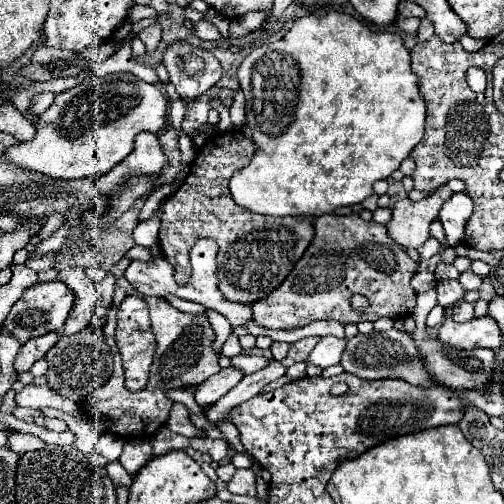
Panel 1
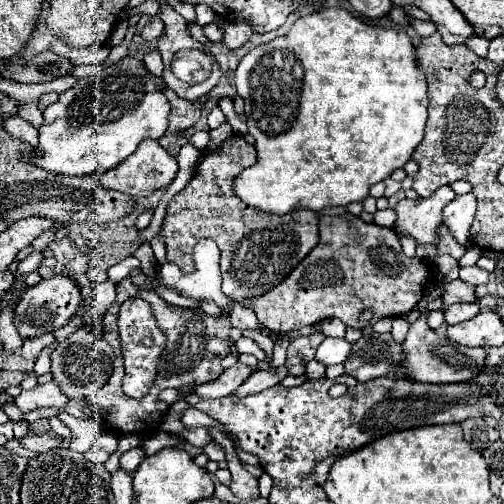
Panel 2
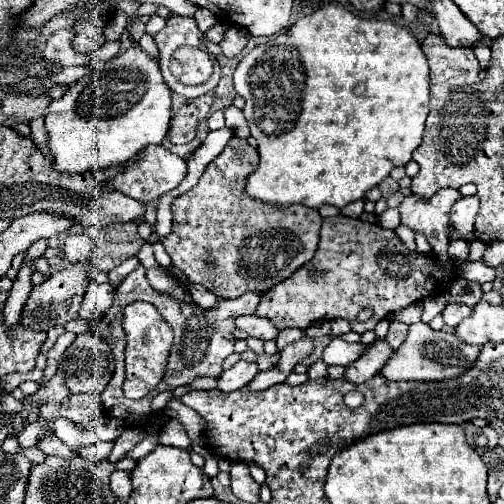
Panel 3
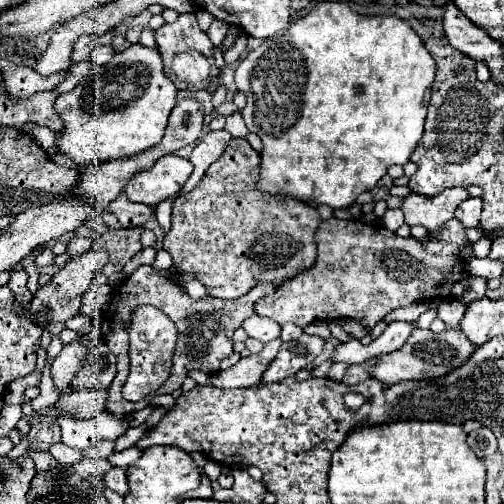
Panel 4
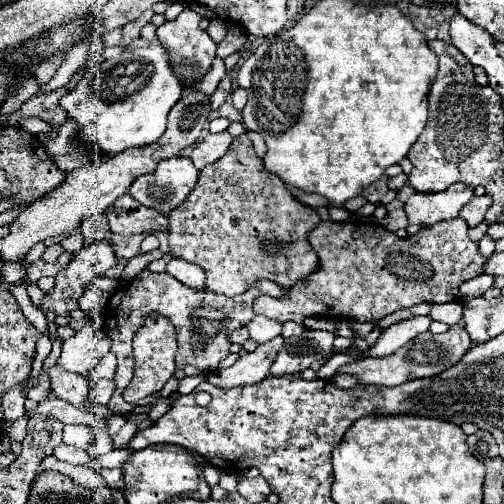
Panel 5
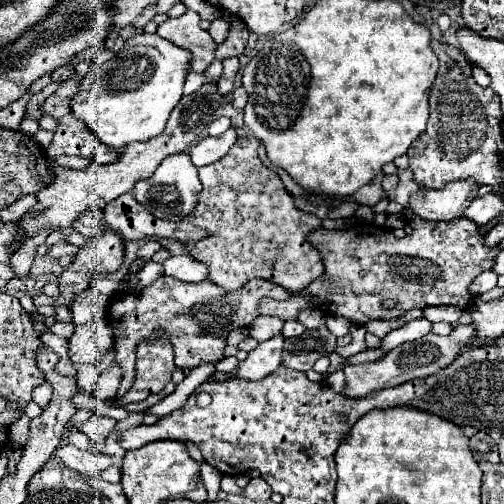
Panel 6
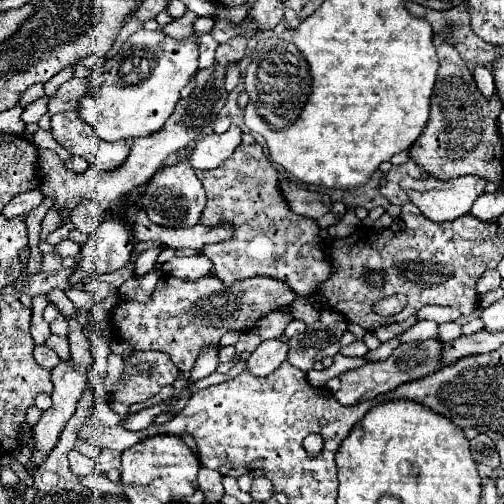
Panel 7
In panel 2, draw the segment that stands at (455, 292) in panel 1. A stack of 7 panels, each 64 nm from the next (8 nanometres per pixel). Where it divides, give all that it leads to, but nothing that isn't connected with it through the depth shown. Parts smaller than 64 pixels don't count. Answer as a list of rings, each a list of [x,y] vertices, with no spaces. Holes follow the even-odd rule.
[[[460,278],[444,286],[442,300],[444,300],[444,306],[450,306],[454,302],[478,302],[476,288],[470,286],[470,284],[466,284],[466,282],[462,282]]]

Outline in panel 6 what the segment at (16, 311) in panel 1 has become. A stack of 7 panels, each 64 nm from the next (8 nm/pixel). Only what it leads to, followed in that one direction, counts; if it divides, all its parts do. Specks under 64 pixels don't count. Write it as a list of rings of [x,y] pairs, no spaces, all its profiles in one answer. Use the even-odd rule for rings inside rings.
[[[106,228],[102,236],[90,238],[84,248],[76,254],[74,262],[62,272],[58,286],[60,298],[56,302],[60,306],[70,308],[74,296],[90,286],[90,282],[104,278],[106,274],[118,270],[124,262],[124,238],[116,236]]]

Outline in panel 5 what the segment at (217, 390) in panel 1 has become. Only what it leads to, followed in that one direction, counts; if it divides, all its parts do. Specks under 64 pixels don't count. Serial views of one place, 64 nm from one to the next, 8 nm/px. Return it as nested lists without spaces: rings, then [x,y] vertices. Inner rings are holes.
[[[276,336],[266,344],[260,344],[254,352],[242,356],[234,366],[208,374],[208,382],[218,388],[234,388],[244,384],[256,384],[270,374],[270,364],[276,360],[284,338]]]

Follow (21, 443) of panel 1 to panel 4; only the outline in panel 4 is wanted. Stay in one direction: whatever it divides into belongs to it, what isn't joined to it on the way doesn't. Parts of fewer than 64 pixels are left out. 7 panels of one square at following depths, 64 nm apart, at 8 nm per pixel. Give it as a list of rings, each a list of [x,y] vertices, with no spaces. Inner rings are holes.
[[[62,442],[54,444],[54,446],[50,448],[50,454],[52,454],[58,462],[62,462],[62,464],[76,464],[76,462],[84,460],[84,454],[82,454],[80,450],[70,448],[70,446],[62,444]]]

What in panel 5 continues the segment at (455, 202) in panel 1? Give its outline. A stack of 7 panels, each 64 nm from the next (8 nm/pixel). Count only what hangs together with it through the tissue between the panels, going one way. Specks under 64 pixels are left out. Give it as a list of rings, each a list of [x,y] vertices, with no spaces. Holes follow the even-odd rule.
[[[474,196],[460,212],[460,216],[470,224],[470,226],[478,226],[480,222],[484,222],[484,216],[488,212],[488,204],[492,204],[492,200],[488,200],[488,196]]]

